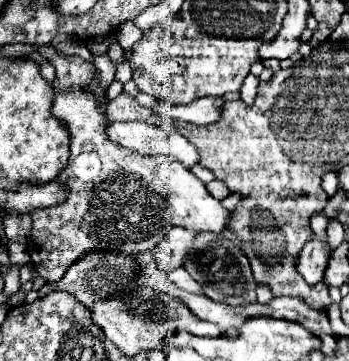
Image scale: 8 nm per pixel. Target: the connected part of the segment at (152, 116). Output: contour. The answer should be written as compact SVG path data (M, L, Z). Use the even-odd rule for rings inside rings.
M120 94L118 98L108 102L108 120L116 122L116 120L138 120L138 122L146 122L146 124L158 124L160 116L144 106L140 106L136 102L136 98L128 96L128 94Z

